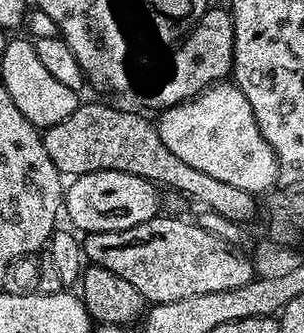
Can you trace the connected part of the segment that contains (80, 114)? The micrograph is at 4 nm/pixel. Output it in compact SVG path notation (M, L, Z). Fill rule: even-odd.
M89 102L78 105L67 120L59 120L59 124L48 127L44 131L45 147L47 156L51 156L51 164L62 176L76 176L78 174L90 174L91 172L103 172L104 170L114 170L115 172L131 172L131 176L145 178L148 182L156 184L158 187L170 186L173 190L178 190L181 194L186 194L193 202L198 202L201 208L215 212L227 220L238 224L246 224L253 218L253 213L258 213L259 202L254 194L247 192L243 188L235 188L232 184L223 184L223 180L215 180L215 176L207 176L207 172L199 172L199 168L191 168L191 164L179 160L157 132L156 125L152 121L148 122L141 114L132 114L129 110L120 110L117 106L108 106L105 102Z

